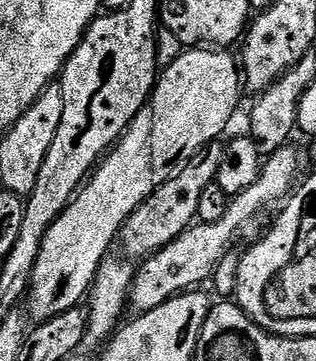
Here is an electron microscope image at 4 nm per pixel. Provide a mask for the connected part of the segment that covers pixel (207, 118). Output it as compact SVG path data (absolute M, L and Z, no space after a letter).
M185 49L178 59L171 61L171 65L160 72L153 94L129 122L125 134L98 162L81 190L66 205L51 229L47 229L27 292L28 318L33 318L34 324L45 323L51 317L59 317L59 313L67 313L78 306L88 296L93 280L97 277L97 270L110 254L109 246L118 242L121 228L131 217L131 213L135 213L137 206L147 201L147 197L151 197L151 193L155 193L159 185L171 181L171 177L183 170L187 161L195 157L195 153L222 138L220 135L232 121L233 114L237 111L237 102L243 96L241 68L238 60L234 56L232 59L229 54L225 49Z

